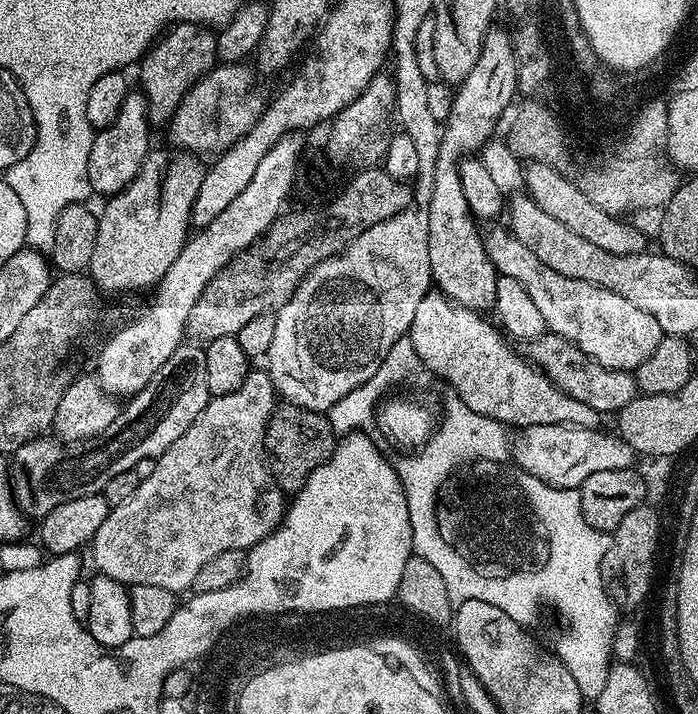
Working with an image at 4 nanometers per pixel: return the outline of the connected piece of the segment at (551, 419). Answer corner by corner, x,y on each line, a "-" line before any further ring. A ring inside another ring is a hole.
439,290
428,291
426,298
418,302
410,339
418,358
431,370
433,377
440,379
441,376
449,384
448,388
474,410
474,414
494,418
505,426
513,424
516,430
551,424
601,427
601,413
590,410
586,402
578,402
576,398
570,398
570,394
558,390
541,368
511,348
513,345
495,323
487,324
480,316
483,315
479,311
455,304

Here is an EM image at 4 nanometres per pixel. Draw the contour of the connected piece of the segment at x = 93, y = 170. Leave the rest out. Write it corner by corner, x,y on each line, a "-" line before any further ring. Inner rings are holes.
130,90
122,102
120,112
104,128
99,129
92,137
92,149
88,159
88,181
93,193
107,198
115,196
117,192
129,184
138,174
142,162
148,156
148,97
143,91

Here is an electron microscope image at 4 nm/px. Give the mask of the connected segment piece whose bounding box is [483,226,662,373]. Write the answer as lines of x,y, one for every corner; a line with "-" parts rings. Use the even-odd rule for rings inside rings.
507,227
485,231
483,238
484,249
497,273
514,278
514,282
519,282
526,289
526,294
530,294
538,305
545,329
551,335
566,338
594,362
623,372
635,373
636,368
654,354
662,333
658,322
654,322
646,310
638,310
638,306
634,306
634,302
626,302
622,294
614,294
602,286
594,286
578,278
566,278
566,274
550,270
550,266
546,266
530,246
522,246
520,239

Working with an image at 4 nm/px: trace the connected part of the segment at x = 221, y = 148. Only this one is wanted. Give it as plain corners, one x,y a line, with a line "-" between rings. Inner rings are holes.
220,62
196,81
196,85
182,98
172,119
167,121
168,140
172,143
169,145
173,149
191,152
201,158
216,158
237,144
255,126
264,113
266,100
252,89
257,73
247,66
244,62

